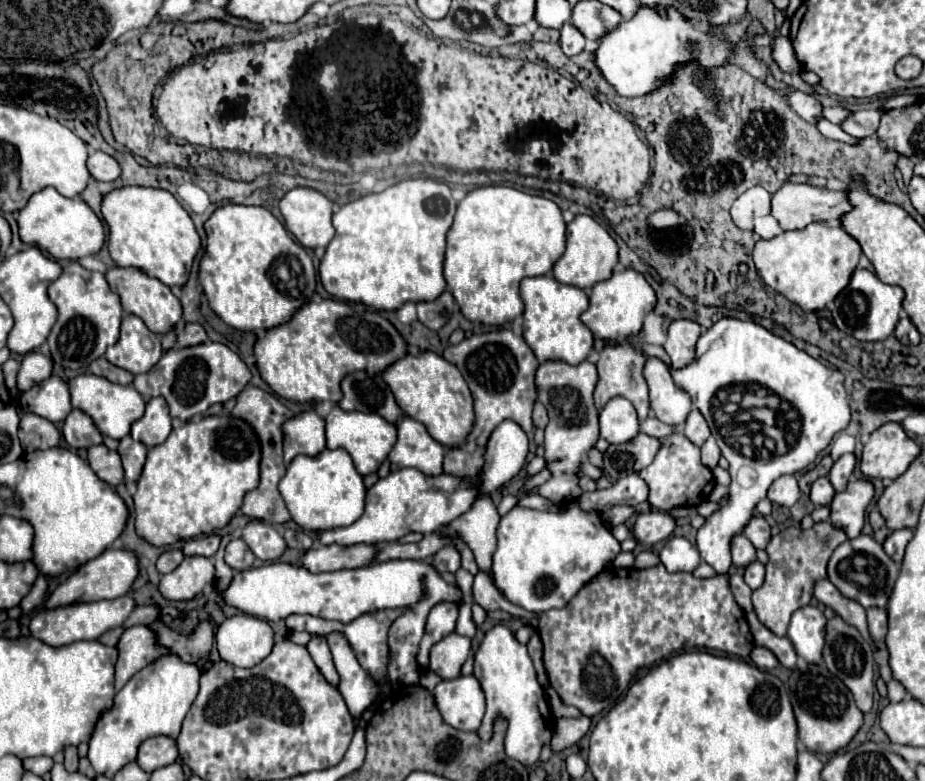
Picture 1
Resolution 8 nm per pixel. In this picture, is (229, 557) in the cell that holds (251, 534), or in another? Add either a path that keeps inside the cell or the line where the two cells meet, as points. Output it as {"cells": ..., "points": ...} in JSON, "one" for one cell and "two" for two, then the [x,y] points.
{"cells":"two","points":[[239,535],[242,537],[242,540],[246,542],[248,548],[250,548],[250,550],[254,553],[254,556],[256,556],[258,562]]}

